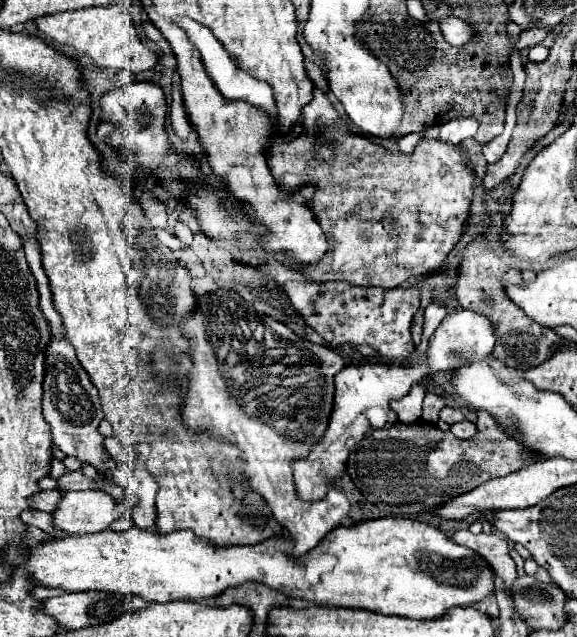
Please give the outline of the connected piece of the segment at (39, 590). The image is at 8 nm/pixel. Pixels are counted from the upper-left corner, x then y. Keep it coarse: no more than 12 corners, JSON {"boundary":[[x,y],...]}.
{"boundary":[[35,586],[35,600],[61,596],[68,592],[59,588]]}

